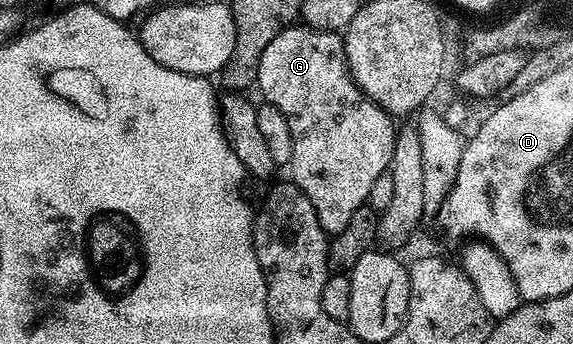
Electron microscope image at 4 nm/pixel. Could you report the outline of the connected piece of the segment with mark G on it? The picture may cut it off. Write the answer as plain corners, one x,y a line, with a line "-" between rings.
293,26
282,31
266,46
262,62
258,62
255,87
260,88
263,99
272,104
286,118
292,139
291,183
297,184
314,202
318,222
325,232
335,234
350,223
354,210
368,204
370,186
374,178
389,171
397,125
387,110
379,108
364,95
348,68
344,37
338,32
327,32
318,26

